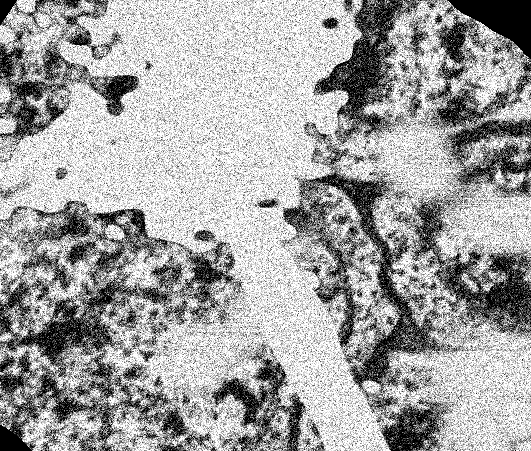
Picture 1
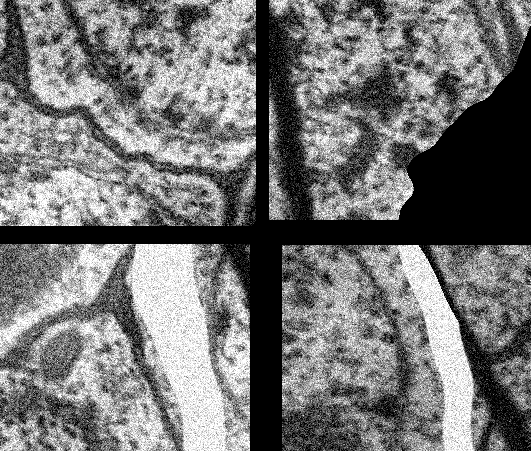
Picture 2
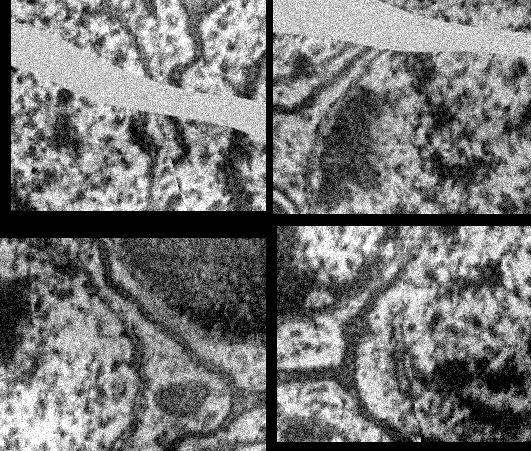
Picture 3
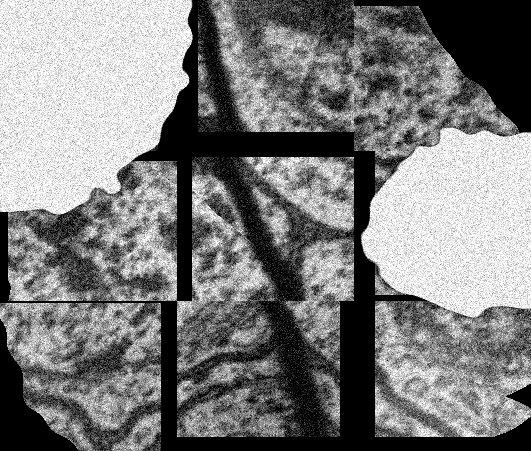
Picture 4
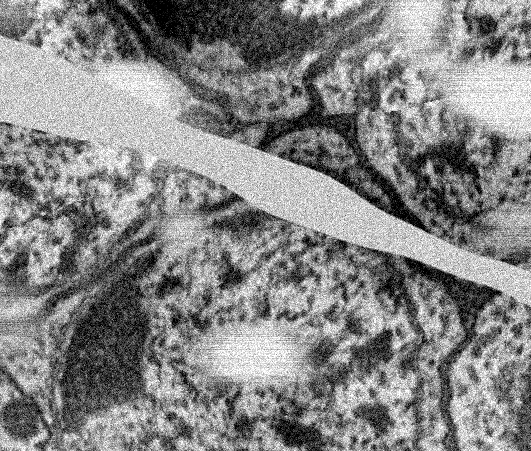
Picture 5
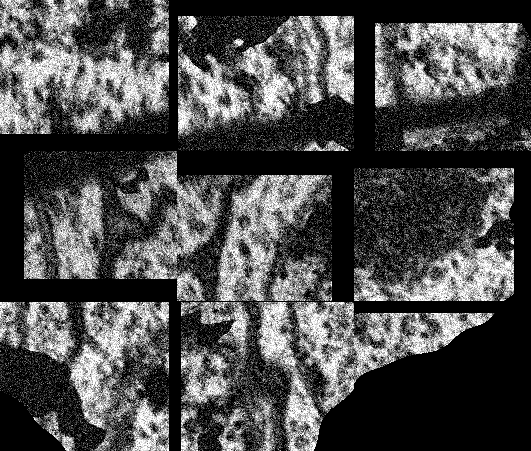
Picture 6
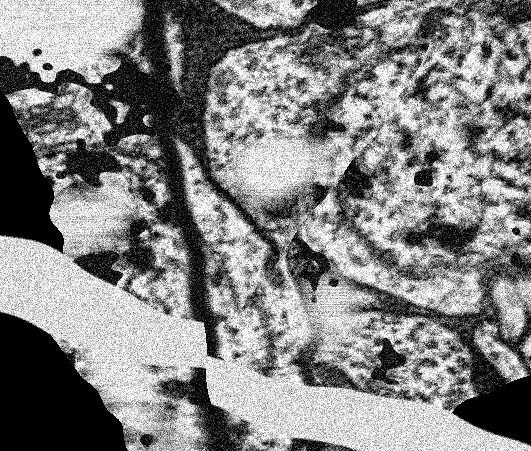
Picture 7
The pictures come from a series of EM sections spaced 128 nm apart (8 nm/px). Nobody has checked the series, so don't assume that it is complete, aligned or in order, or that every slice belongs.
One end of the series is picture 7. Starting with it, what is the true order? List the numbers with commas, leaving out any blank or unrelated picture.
7, 4, 2, 6, 1, 3, 5

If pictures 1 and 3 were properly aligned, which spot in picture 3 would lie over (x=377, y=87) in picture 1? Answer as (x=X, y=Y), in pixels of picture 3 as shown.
(x=309, y=296)

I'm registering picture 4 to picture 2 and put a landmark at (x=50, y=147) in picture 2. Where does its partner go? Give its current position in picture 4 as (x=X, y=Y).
(x=245, y=314)

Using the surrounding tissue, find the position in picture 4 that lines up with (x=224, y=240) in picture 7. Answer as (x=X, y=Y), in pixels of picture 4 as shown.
(x=262, y=104)

